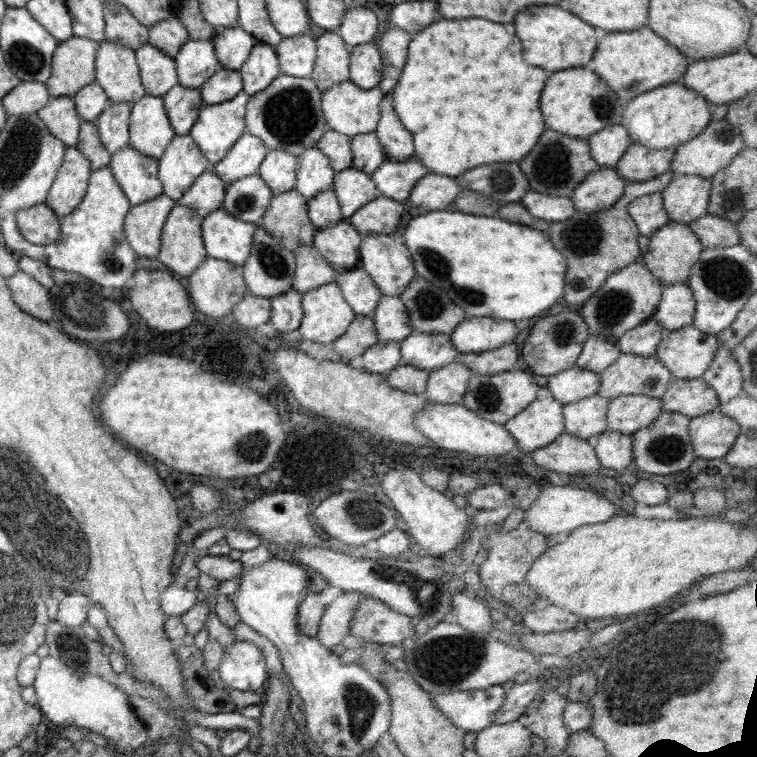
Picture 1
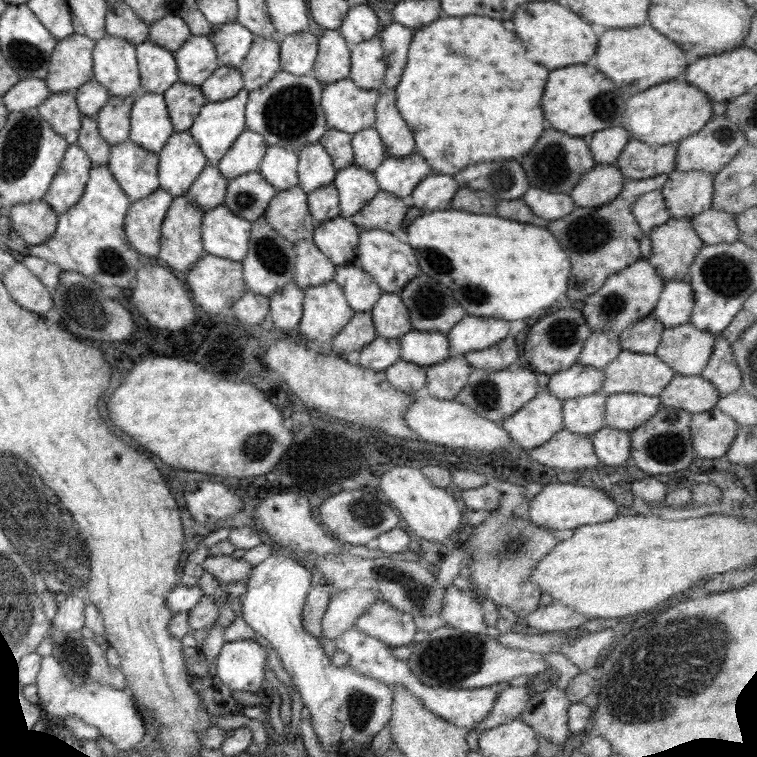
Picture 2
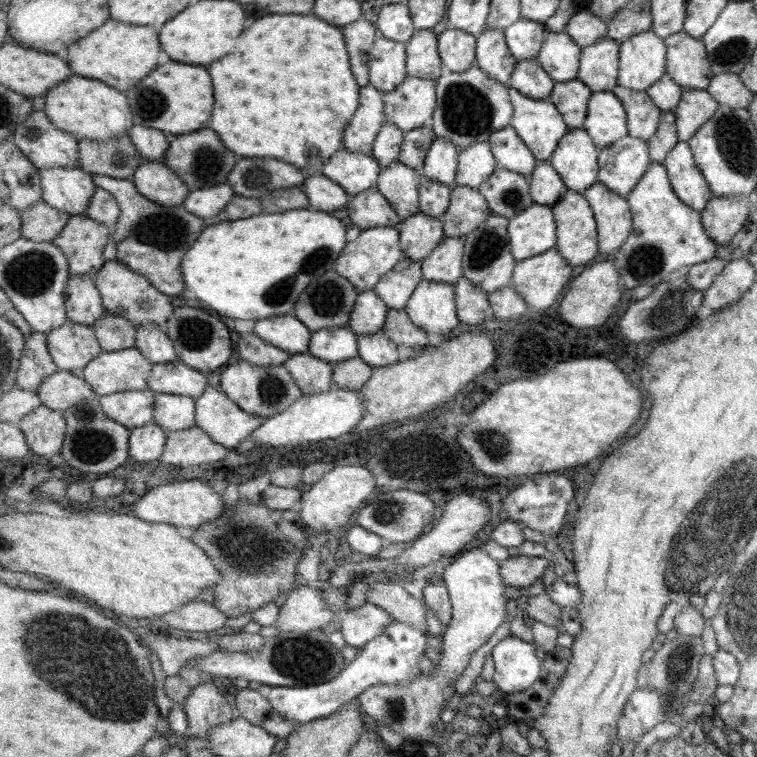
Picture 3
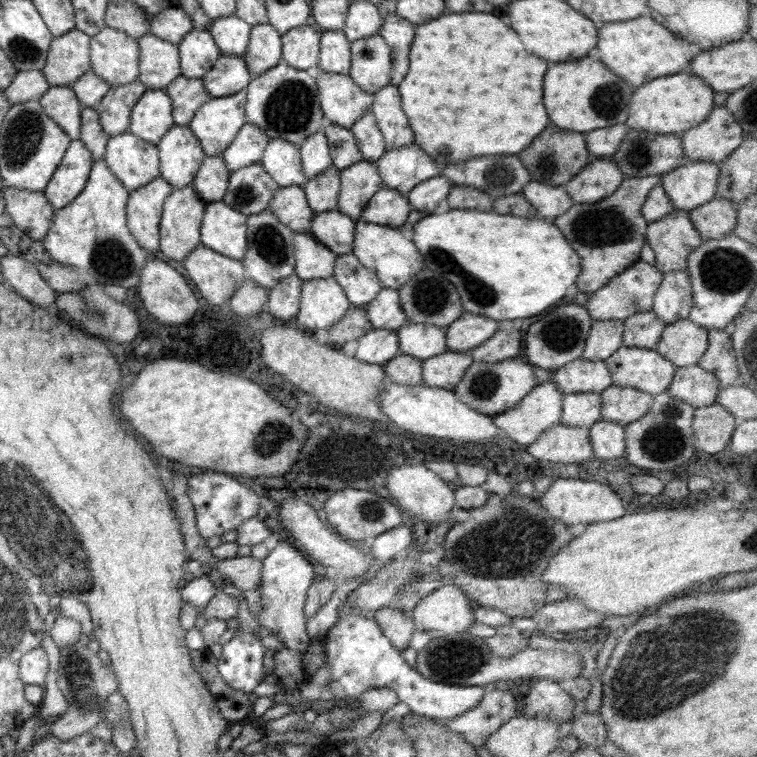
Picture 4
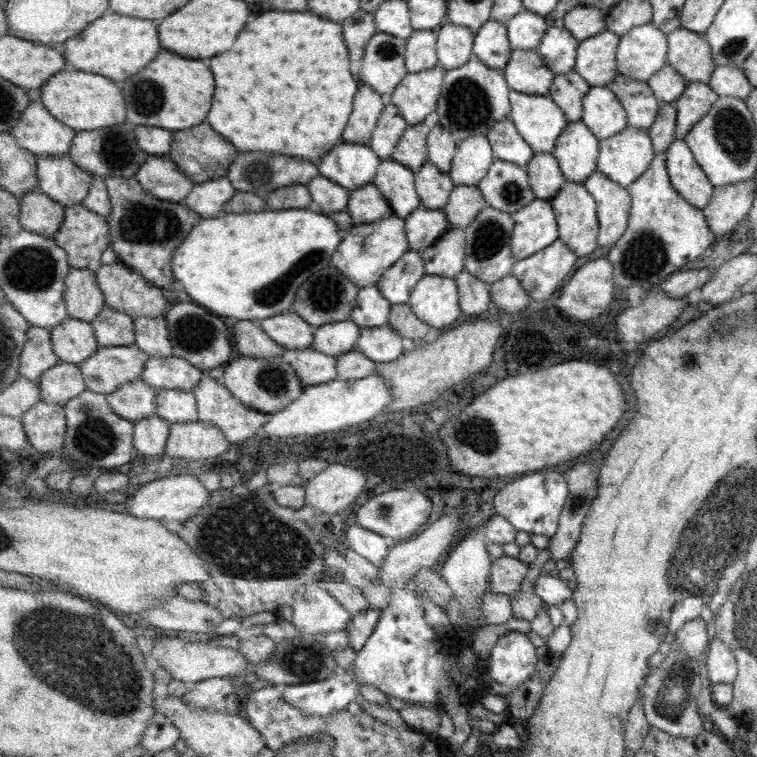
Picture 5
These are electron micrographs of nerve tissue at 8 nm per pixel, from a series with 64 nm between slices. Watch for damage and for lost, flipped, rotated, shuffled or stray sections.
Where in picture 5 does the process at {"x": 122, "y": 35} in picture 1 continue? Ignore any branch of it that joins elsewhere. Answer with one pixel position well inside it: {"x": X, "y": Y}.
{"x": 635, "y": 10}

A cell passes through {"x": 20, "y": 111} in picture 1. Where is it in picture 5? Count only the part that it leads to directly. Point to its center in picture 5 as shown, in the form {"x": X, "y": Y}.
{"x": 727, "y": 81}

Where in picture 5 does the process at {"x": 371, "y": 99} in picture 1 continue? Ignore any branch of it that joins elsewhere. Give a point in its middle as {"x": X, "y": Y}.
{"x": 417, "y": 97}

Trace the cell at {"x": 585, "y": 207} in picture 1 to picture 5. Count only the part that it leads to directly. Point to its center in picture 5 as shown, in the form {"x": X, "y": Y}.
{"x": 160, "y": 176}

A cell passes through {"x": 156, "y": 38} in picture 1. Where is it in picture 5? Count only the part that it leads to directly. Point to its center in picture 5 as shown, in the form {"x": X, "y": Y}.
{"x": 584, "y": 22}

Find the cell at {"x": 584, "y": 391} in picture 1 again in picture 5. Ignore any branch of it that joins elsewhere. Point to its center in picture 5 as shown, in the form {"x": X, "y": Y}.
{"x": 172, "y": 373}

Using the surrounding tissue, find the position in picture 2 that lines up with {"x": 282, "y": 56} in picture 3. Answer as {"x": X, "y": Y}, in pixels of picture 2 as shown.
{"x": 474, "y": 56}

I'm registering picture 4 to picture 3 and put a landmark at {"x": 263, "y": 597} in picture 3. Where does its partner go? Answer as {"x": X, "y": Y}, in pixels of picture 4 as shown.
{"x": 493, "y": 597}

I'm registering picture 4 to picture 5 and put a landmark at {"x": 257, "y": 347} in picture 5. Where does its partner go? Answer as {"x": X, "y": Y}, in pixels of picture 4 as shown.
{"x": 499, "y": 347}

